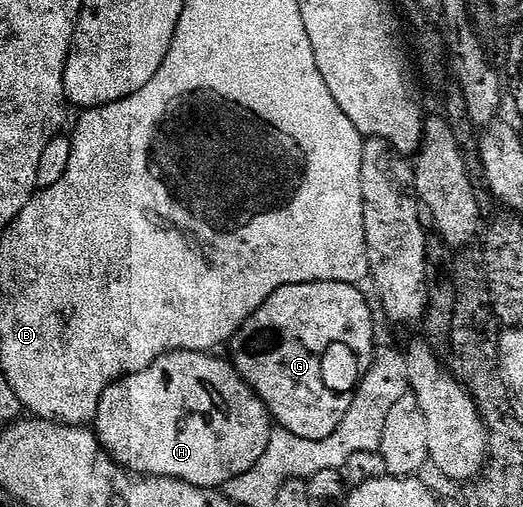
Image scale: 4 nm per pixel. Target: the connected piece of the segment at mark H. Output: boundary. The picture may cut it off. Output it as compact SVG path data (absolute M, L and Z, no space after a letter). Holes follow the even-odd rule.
M175 350L175 351L173 351L173 352L171 352L171 353L169 353L169 354L162 354L162 355L160 355L160 356L159 356L159 358L158 358L158 360L157 360L157 361L156 361L156 362L154 362L154 363L153 363L153 364L152 364L152 365L151 365L151 366L145 366L145 368L143 368L143 370L141 370L141 371L140 371L140 372L136 372L136 373L135 373L135 374L127 374L127 375L126 375L126 377L124 377L124 378L120 378L120 379L118 379L118 381L117 381L117 382L113 382L113 383L112 383L112 384L111 384L111 385L110 385L110 386L109 386L109 388L108 388L108 389L107 389L107 390L106 390L106 391L105 391L105 392L103 392L103 394L102 394L102 398L101 398L101 400L99 400L99 401L98 401L98 416L97 416L97 419L96 419L96 433L97 433L97 436L98 436L98 440L99 440L99 443L100 443L100 445L101 445L101 447L102 447L102 449L103 449L103 451L105 451L105 453L106 453L106 454L107 454L107 455L109 455L109 457L110 457L110 458L111 458L111 459L113 459L113 461L114 461L114 462L115 462L115 463L117 463L117 465L118 465L118 466L119 466L119 467L121 467L121 469L122 469L122 466L123 466L123 468L124 468L124 469L126 469L126 470L123 470L123 471L126 471L126 472L133 472L133 473L134 473L134 474L135 474L135 475L138 475L138 476L153 476L153 477L156 477L156 478L174 478L174 479L177 479L177 480L178 480L178 481L180 481L180 482L187 482L187 484L189 484L189 485L190 485L190 486L201 486L201 487L203 487L203 488L218 488L218 487L221 487L221 485L220 485L220 484L221 484L221 482L226 482L226 481L228 481L228 480L229 480L229 478L238 478L238 477L240 477L240 476L241 476L241 474L242 474L242 477L243 477L243 476L246 476L246 475L249 475L249 472L250 472L250 469L251 469L251 468L253 468L253 466L255 466L255 465L256 465L256 464L257 464L257 462L258 462L258 461L259 461L259 460L260 460L260 456L264 456L264 452L265 452L265 451L266 451L266 445L267 445L267 444L268 444L268 440L269 440L269 439L270 439L270 431L271 431L271 429L272 429L272 419L271 419L271 417L270 417L270 413L269 413L269 412L267 412L267 411L266 411L266 406L265 406L265 405L264 405L264 404L263 404L263 403L262 403L262 401L260 401L260 399L259 399L259 398L257 398L257 396L255 396L255 394L254 394L254 391L253 391L253 390L251 390L251 389L250 389L250 387L249 387L249 386L248 386L248 385L247 385L247 383L246 383L246 382L245 382L245 381L243 381L243 379L242 379L242 377L240 377L240 375L238 375L238 371L237 371L237 370L235 370L235 369L234 369L234 367L233 367L233 365L231 365L231 363L230 363L230 362L229 362L229 361L227 361L227 359L226 359L226 358L225 358L225 357L223 357L223 358L224 358L224 359L222 359L222 358L213 358L213 356L212 356L212 355L213 355L213 353L210 353L210 352L195 352L195 351L192 351L192 350ZM202 386L203 386L203 388L204 388L204 389L206 389L206 390L207 390L207 392L208 392L208 393L210 393L210 394L214 394L214 393L218 393L218 394L226 394L226 399L224 399L224 400L223 400L223 402L222 402L222 398L221 398L221 396L220 396L220 395L218 395L218 394L214 394L214 395L210 395L210 394L202 394ZM221 402L222 402L222 406L223 406L223 408L224 408L224 409L226 409L226 411L222 411L222 410L218 410L218 411L216 411L216 412L215 412L215 414L210 414L210 413L212 413L212 412L213 412L213 410L214 410L214 406L218 406L218 405L220 405L220 404L221 404Z

